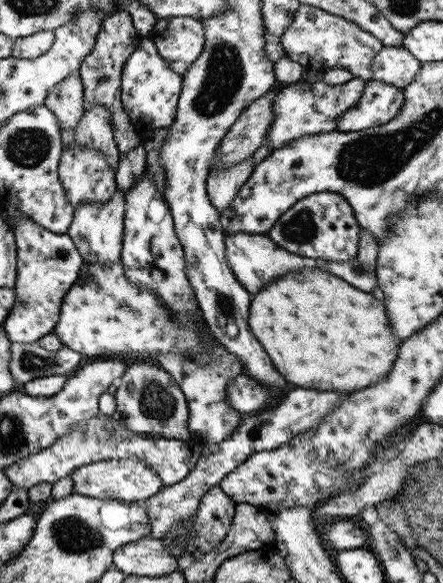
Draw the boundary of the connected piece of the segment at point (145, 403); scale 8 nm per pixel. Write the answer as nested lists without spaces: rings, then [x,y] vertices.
[[[138,361],[129,364],[126,373],[118,381],[118,388],[114,396],[116,408],[113,416],[117,420],[122,420],[125,424],[125,429],[137,433],[139,437],[191,441],[189,401],[186,399],[182,388],[178,386],[178,382],[173,381],[170,373],[160,368],[157,363],[153,361]]]

